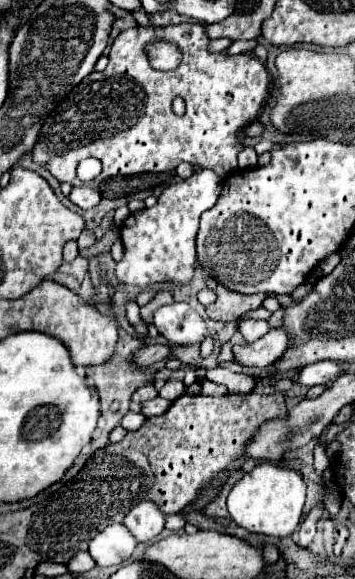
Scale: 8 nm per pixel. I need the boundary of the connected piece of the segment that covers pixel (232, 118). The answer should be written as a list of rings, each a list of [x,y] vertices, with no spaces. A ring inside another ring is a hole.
[[[180,23],[180,25],[168,25],[168,27],[134,27],[122,31],[110,49],[110,63],[102,73],[92,71],[62,103],[54,109],[54,113],[44,121],[40,139],[34,145],[32,157],[36,163],[44,165],[58,181],[66,181],[72,187],[92,187],[96,189],[104,179],[110,177],[130,177],[130,175],[142,175],[142,173],[164,173],[178,167],[180,161],[188,161],[194,167],[200,169],[212,169],[220,177],[228,177],[238,169],[236,155],[244,149],[242,143],[238,143],[238,135],[258,119],[262,105],[270,93],[270,75],[264,67],[264,63],[250,55],[228,55],[228,53],[210,53],[208,51],[210,37],[206,35],[204,27],[194,23]],[[156,41],[174,43],[180,53],[182,61],[174,71],[156,71],[148,61],[148,45]],[[182,97],[186,101],[186,113],[182,117],[176,117],[172,111],[172,99]],[[96,157],[102,161],[102,173],[90,181],[84,183],[76,177],[76,167],[82,159]]]

